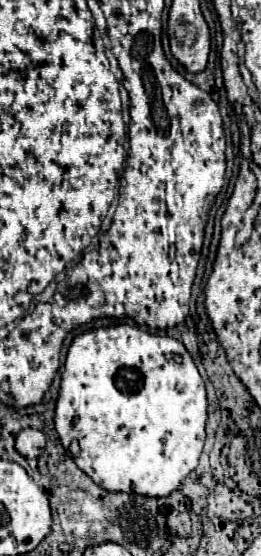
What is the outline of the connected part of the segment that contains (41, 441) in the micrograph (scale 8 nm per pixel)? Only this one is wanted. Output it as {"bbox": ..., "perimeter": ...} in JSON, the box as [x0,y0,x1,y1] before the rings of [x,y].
{"bbox":[16,427,46,459],"perimeter":[[[28,427],[16,435],[16,451],[26,459],[36,459],[44,451],[44,445],[46,445],[46,437],[38,429]]]}

